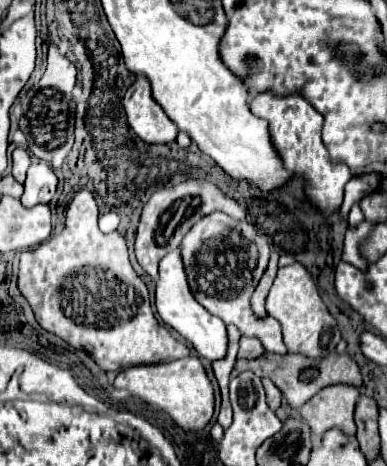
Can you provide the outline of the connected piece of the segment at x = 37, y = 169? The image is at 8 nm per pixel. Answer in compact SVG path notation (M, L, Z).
M34 162L28 170L28 178L24 182L24 194L20 202L26 208L36 206L37 202L48 204L56 192L56 174L46 162Z

